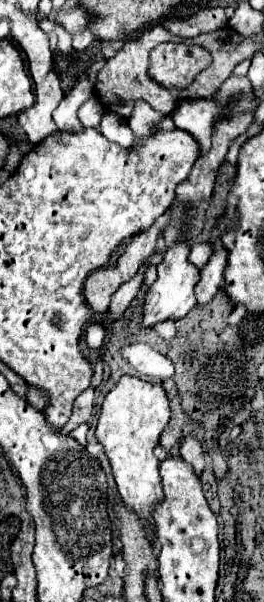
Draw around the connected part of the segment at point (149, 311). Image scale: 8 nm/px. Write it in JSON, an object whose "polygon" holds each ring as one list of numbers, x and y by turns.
{"polygon":[[178,241,166,251,164,259,158,263,158,279,148,289,144,297,144,305,142,305,142,325,144,327,156,327,162,321,178,321,186,317,188,311,196,305,194,285,200,279,200,271,188,261,188,253,190,253,188,245]]}

